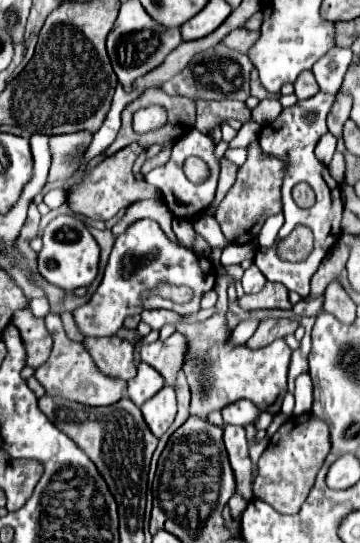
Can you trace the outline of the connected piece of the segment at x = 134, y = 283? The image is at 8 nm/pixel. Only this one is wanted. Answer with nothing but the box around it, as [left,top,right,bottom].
[72,219,216,337]

